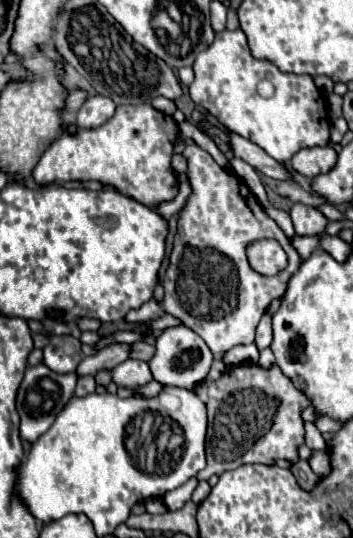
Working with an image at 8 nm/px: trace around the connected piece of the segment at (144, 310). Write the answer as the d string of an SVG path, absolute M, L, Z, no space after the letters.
M150 300L150 302L146 302L144 306L140 306L138 310L128 312L128 314L126 314L126 320L128 320L128 322L150 322L150 320L156 318L158 314L160 314L160 316L164 314L162 306L160 306L156 300Z

